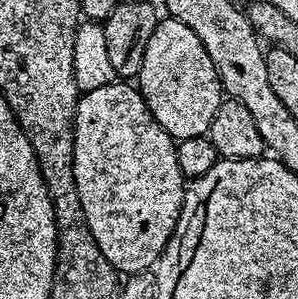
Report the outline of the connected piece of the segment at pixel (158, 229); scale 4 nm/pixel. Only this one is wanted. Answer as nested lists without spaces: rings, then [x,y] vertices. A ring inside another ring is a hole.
[[[114,83],[105,87],[81,93],[77,98],[77,114],[75,115],[75,187],[79,187],[79,200],[83,202],[83,215],[87,215],[87,224],[91,226],[91,235],[95,235],[95,243],[99,243],[99,251],[107,255],[107,263],[115,267],[118,274],[132,275],[152,270],[160,261],[167,243],[177,226],[177,220],[181,214],[181,204],[185,201],[187,178],[179,171],[179,159],[177,158],[177,146],[174,138],[151,115],[147,103],[141,98],[140,88],[133,89],[129,83]]]

